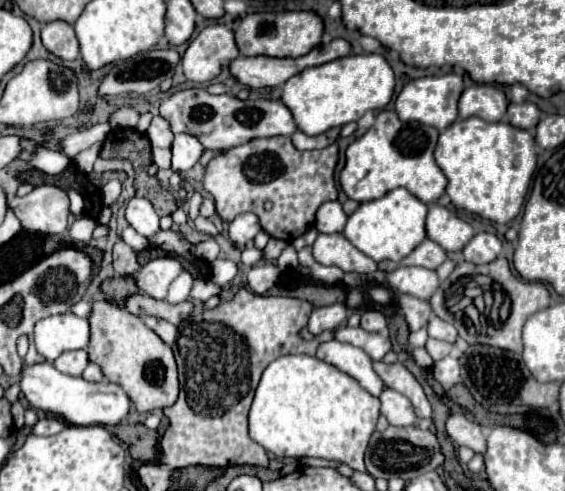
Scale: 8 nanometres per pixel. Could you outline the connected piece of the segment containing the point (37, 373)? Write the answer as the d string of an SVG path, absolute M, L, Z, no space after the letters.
M54 363L24 365L20 371L20 391L34 409L58 415L72 425L120 425L128 419L130 399L124 389L110 381L90 383L82 377L60 373Z

